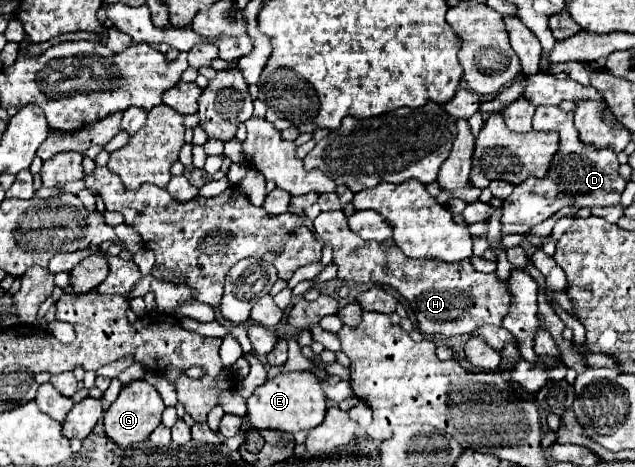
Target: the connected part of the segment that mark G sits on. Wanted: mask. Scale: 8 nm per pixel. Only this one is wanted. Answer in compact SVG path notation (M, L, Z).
M136 380L120 390L120 396L116 402L104 412L104 430L110 440L114 440L120 448L132 446L136 442L148 440L148 436L160 426L162 422L162 412L164 412L164 402L156 388L148 384L146 380Z

